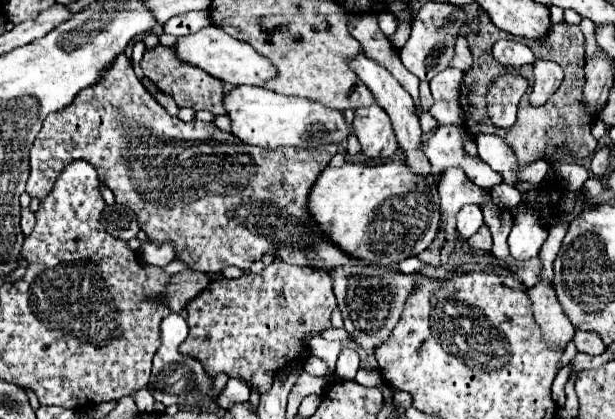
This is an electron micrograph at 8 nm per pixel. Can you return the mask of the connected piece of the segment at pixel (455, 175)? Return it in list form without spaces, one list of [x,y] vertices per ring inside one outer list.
[[[458,167],[446,169],[438,181],[440,193],[440,211],[442,211],[442,227],[446,229],[446,245],[442,249],[442,259],[454,251],[454,215],[468,203],[482,205],[490,201],[490,193],[478,185],[474,185],[466,173]]]

